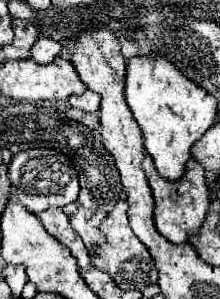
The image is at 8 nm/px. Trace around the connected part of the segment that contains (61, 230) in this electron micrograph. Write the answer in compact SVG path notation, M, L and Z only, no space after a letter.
M51 208L51 210L39 212L37 216L41 218L45 230L47 230L51 236L55 236L59 242L63 242L63 244L71 250L71 254L77 258L77 262L79 262L79 266L81 266L83 270L85 270L85 268L89 270L89 268L93 266L91 260L87 258L87 252L85 252L83 242L79 240L79 236L77 236L75 230L71 228L69 218L67 218L67 214L65 214L61 208Z

